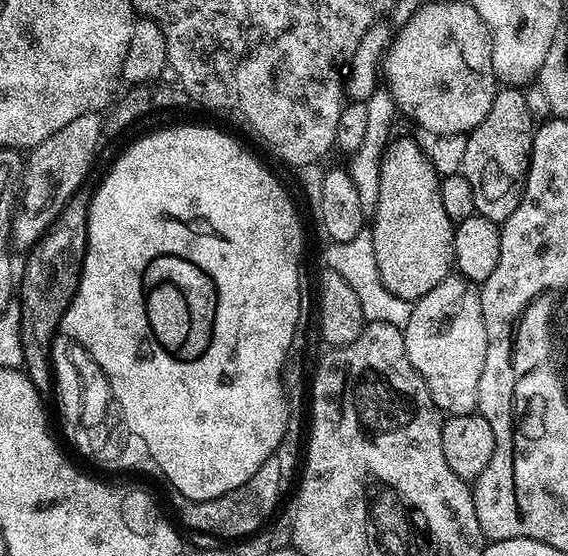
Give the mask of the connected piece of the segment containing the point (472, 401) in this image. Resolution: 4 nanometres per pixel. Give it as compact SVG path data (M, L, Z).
M450 274L446 280L439 282L439 286L435 286L435 290L423 294L423 298L419 298L413 304L411 318L405 324L403 331L405 334L405 345L407 346L407 358L411 358L411 366L415 366L415 370L423 378L423 382L435 402L435 406L441 409L442 413L448 414L449 416L476 412L477 399L479 398L479 378L483 378L483 362L487 358L487 342L489 341L485 323L483 322L483 306L481 305L481 293L478 285L474 284L471 280L466 280L460 274Z

